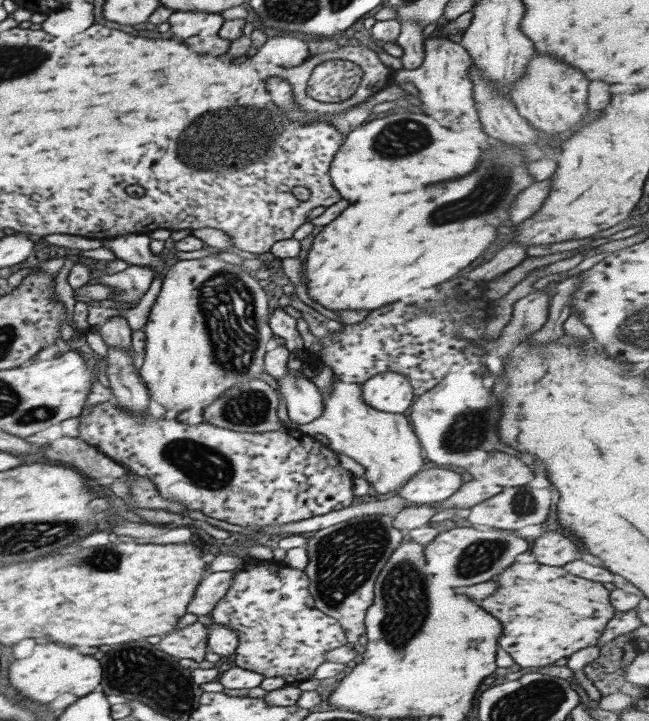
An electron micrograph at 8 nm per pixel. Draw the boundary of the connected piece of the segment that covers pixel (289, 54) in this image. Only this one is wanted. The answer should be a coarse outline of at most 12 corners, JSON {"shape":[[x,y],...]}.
{"shape":[[298,34],[268,38],[258,58],[282,68],[309,57]]}

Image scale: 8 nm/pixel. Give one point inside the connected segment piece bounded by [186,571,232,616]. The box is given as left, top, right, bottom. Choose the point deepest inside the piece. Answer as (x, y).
(213, 587)

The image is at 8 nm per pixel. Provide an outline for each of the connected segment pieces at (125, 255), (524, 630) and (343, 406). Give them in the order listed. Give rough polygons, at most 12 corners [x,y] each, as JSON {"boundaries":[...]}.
{"boundaries":[[[130,233],[104,239],[102,246],[130,265],[169,267],[151,253],[149,235]],[[512,564],[478,602],[517,666],[597,646],[615,615],[600,582]],[[333,376],[322,414],[301,426],[366,469],[372,495],[424,466],[404,413],[366,404]]]}

